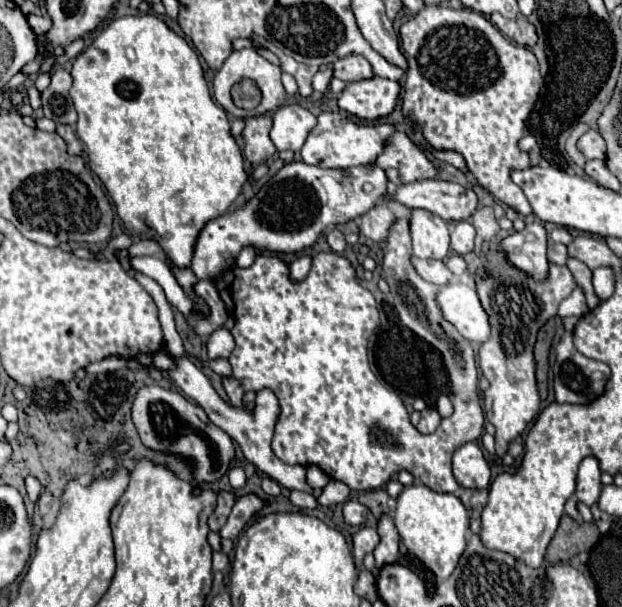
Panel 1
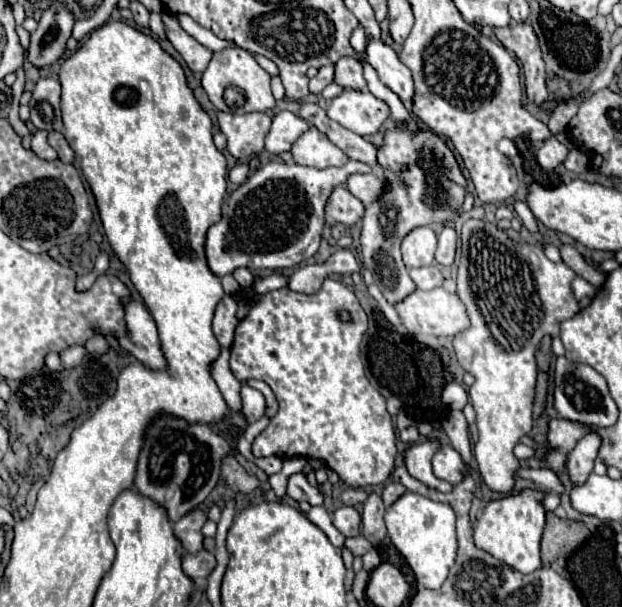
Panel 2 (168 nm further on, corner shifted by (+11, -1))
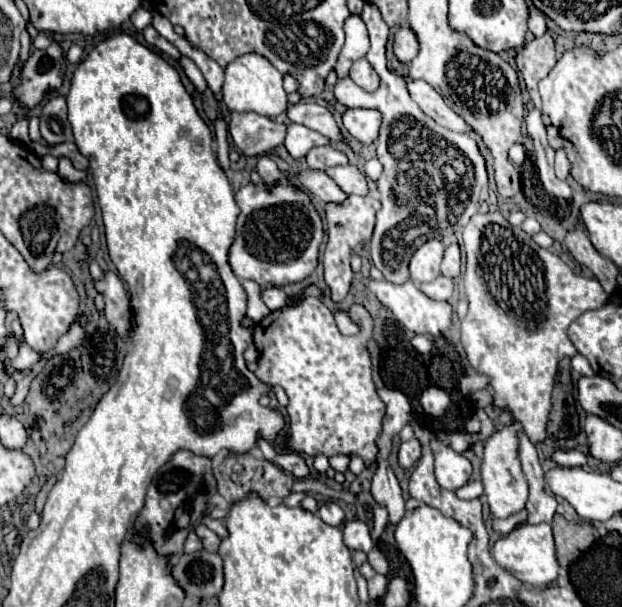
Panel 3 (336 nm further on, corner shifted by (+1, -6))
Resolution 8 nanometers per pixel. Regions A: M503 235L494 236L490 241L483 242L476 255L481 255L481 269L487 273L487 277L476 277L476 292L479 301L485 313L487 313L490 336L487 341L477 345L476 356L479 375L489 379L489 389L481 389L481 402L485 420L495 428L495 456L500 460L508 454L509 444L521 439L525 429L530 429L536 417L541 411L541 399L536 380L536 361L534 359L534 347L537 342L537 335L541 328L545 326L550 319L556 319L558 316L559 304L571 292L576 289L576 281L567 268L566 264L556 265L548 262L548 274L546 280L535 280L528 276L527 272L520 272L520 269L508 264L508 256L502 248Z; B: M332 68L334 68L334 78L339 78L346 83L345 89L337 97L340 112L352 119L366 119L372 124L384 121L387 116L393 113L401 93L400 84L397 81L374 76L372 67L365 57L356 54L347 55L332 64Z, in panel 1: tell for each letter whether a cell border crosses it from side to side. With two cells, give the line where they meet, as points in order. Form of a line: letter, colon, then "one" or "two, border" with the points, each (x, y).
A: one
B: two, border (374, 76), (360, 80), (346, 84)

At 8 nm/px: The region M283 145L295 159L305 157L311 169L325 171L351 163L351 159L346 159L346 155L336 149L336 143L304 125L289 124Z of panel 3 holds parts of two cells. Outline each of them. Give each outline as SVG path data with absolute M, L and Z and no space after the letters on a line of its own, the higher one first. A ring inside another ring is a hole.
M291 123L287 126L287 134L283 145L288 153L295 159L304 158L313 147L326 146L331 144L330 139L326 136L308 129L304 125Z
M336 143L313 147L305 156L308 168L325 171L330 167L351 163L351 159L346 159L346 155L342 151L338 151L336 147L338 147Z

